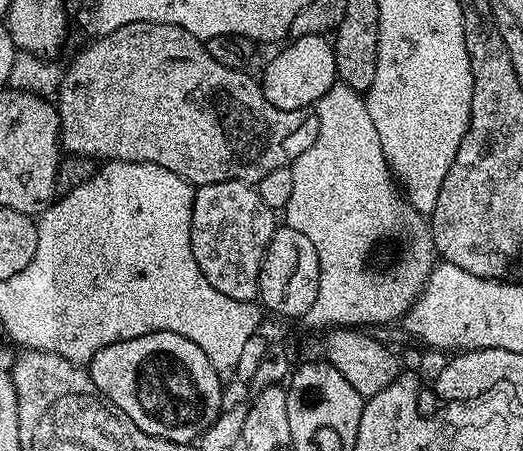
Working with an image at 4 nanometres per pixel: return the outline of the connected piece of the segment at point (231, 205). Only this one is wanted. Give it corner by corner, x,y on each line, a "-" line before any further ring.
224,180
214,184
202,184
194,191
193,209
191,210
191,254
195,254
195,262
199,262
199,270
203,270
203,278
219,290
219,294
227,294
227,298
256,301
259,270
263,262
263,254
271,242
273,233
279,227
274,209
259,198
256,187
244,184
242,180

